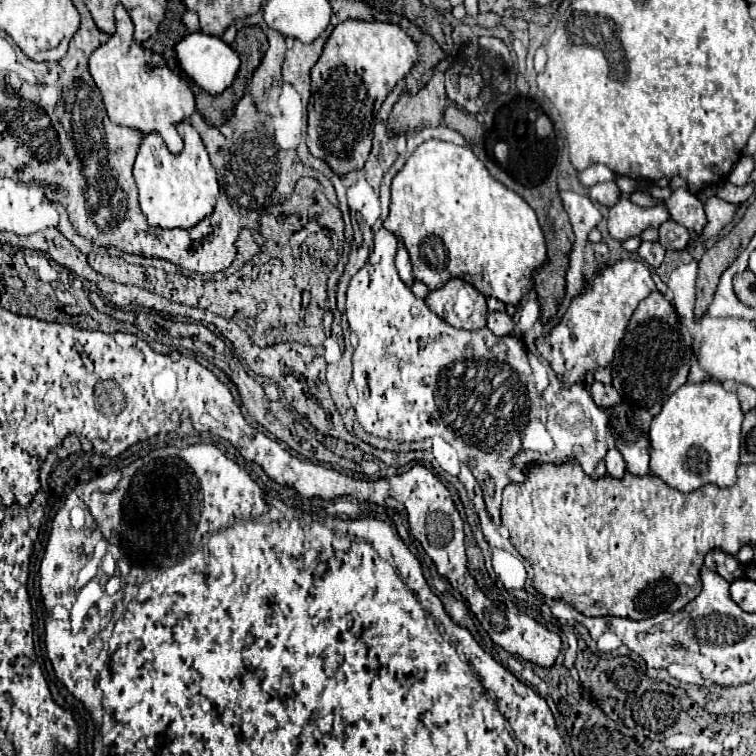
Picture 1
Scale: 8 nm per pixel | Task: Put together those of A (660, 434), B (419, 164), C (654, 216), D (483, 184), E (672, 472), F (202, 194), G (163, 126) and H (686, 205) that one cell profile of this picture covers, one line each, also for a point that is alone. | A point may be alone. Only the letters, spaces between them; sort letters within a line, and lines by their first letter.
A E
B D
C
F
G
H

